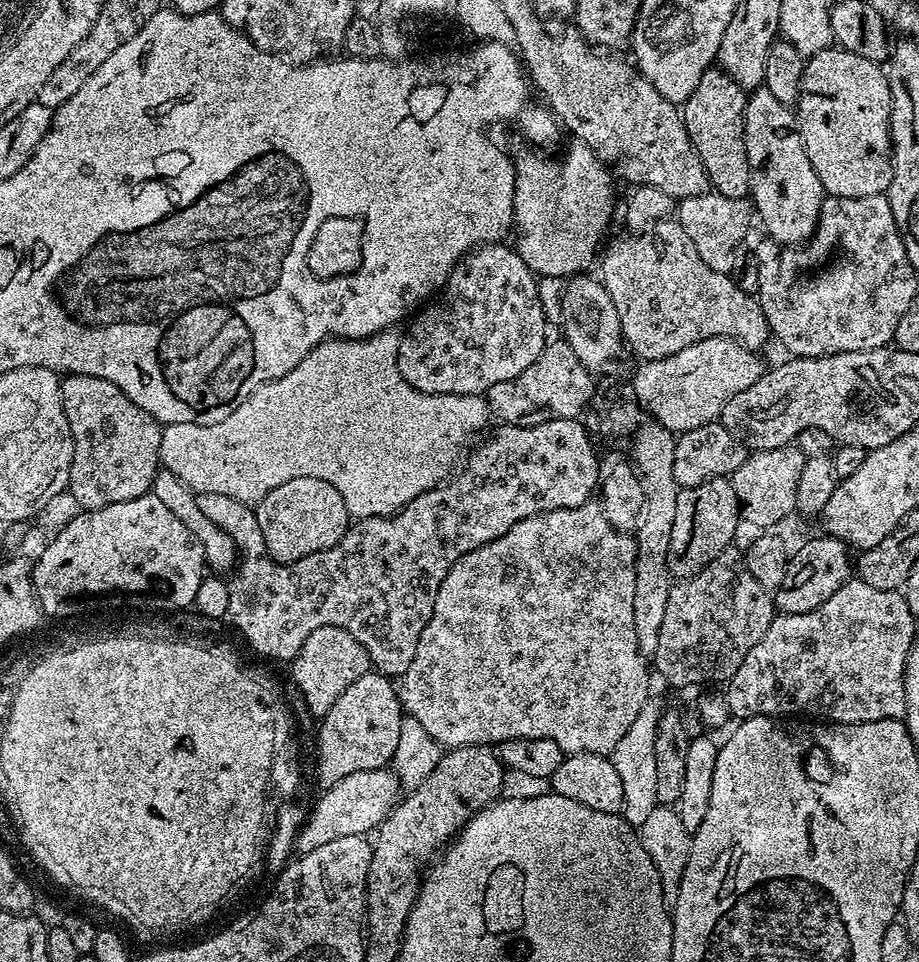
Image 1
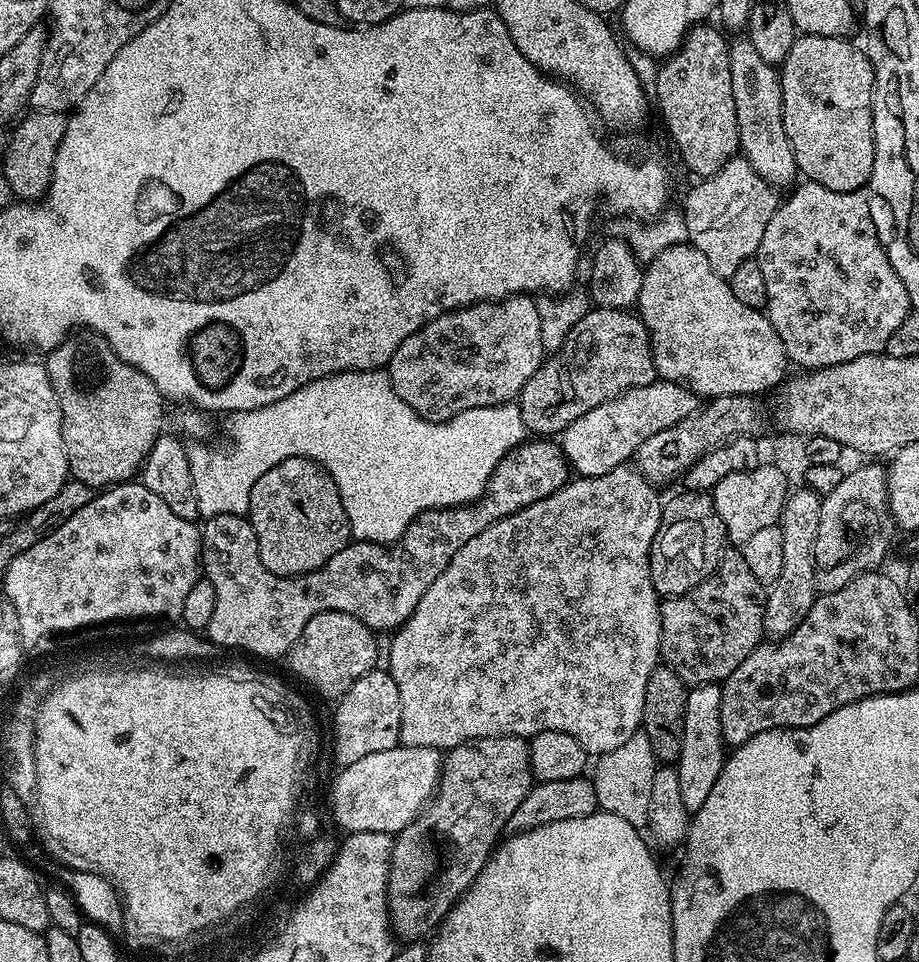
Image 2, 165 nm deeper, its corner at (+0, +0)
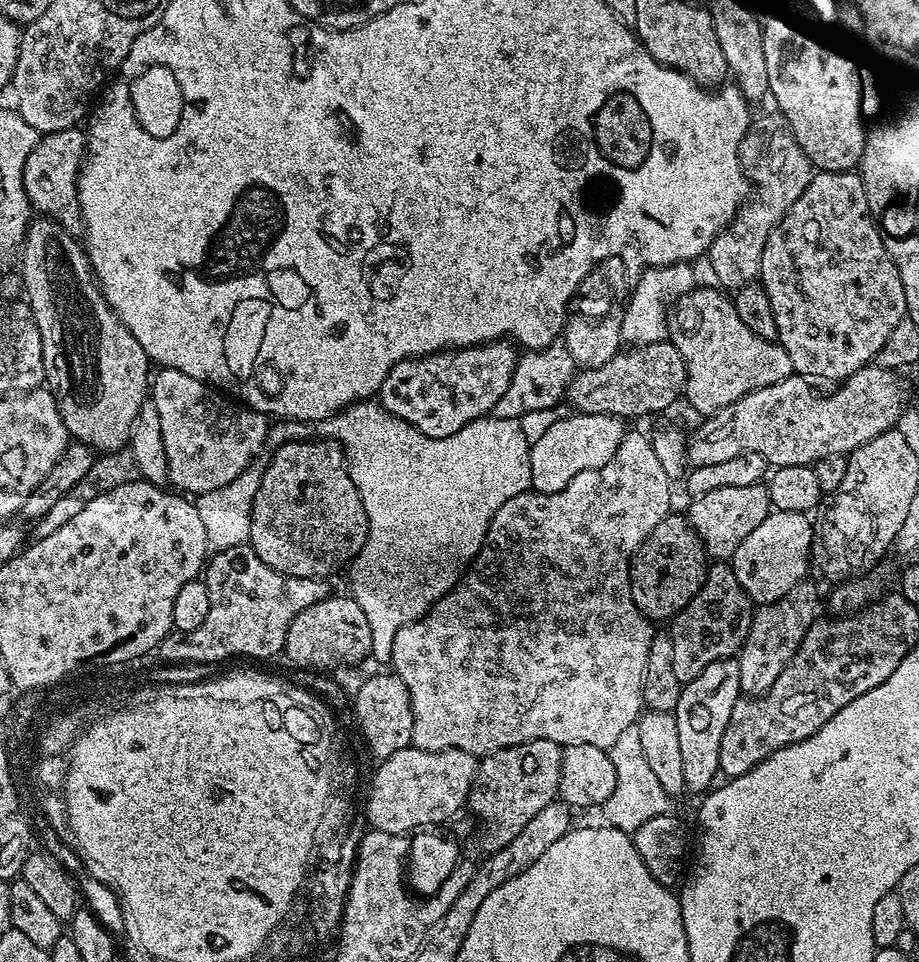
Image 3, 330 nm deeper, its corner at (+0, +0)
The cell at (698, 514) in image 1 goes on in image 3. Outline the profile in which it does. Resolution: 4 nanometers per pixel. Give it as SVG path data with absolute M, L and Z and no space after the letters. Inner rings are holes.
M670 514L654 526L654 530L644 539L644 545L636 553L631 565L630 594L634 606L649 621L671 621L698 594L704 585L710 557L704 550L704 543L696 535L691 523L683 515Z

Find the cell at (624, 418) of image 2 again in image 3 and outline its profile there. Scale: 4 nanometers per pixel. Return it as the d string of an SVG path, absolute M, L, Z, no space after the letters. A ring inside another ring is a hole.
M571 414L556 420L540 437L531 441L530 474L535 491L557 492L562 490L578 474L606 466L624 441L625 421L606 414Z

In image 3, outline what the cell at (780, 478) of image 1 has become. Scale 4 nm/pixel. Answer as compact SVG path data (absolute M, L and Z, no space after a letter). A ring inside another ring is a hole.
M763 483L754 486L722 486L722 490L710 490L710 494L695 497L691 503L692 509L686 512L687 519L704 543L705 552L716 562L731 558L738 546L742 546L746 534L751 534L773 511L768 489Z

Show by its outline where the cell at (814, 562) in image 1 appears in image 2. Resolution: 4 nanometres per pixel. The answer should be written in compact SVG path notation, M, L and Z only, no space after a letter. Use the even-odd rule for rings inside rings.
M864 462L861 468L854 469L849 476L848 473L841 475L836 489L820 501L820 521L814 546L817 589L821 593L842 590L864 572L879 569L892 544L892 532L894 533L894 521L892 511L888 508L887 467L880 462Z

